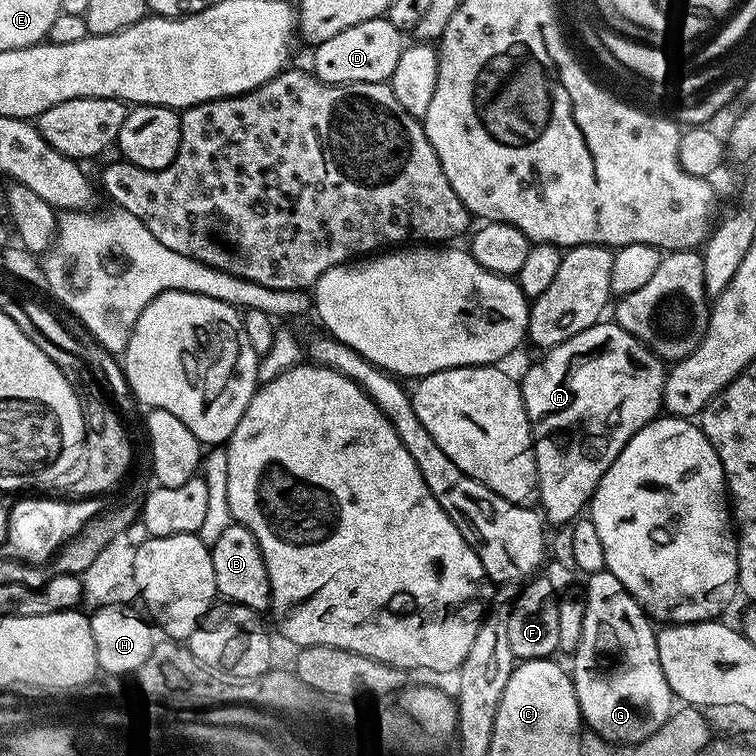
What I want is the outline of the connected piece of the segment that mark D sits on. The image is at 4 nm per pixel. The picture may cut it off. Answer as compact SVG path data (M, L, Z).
M387 18L358 22L358 26L350 26L350 30L342 30L342 34L334 34L334 38L326 38L326 42L315 45L316 57L311 67L314 75L327 84L383 84L391 81L394 66L398 66L404 47L405 33L399 32Z

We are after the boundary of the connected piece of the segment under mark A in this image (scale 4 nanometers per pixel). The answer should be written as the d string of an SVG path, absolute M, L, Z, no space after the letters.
M615 322L591 325L568 341L547 349L541 356L544 357L537 364L530 365L524 380L519 381L520 393L528 420L532 423L539 507L549 525L568 526L583 513L580 512L583 508L585 511L598 482L606 470L610 470L614 458L622 454L626 442L630 442L642 426L661 415L666 364L645 344L638 342L634 334L626 334L626 330Z

